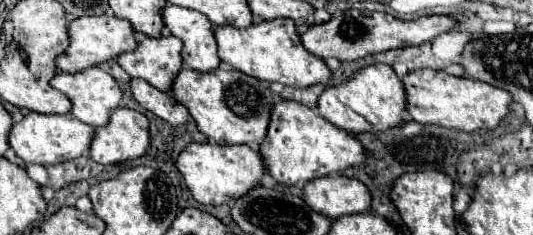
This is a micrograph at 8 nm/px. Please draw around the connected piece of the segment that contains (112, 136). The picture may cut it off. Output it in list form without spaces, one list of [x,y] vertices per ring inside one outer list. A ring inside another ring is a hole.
[[[117,107],[107,125],[95,129],[89,147],[91,159],[101,165],[139,159],[149,149],[149,121],[143,113]]]

